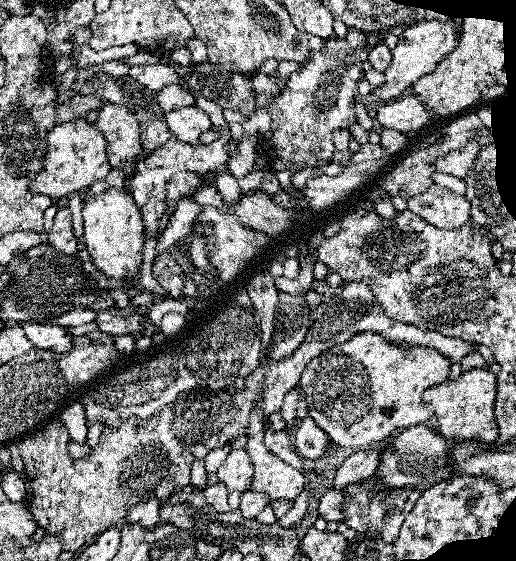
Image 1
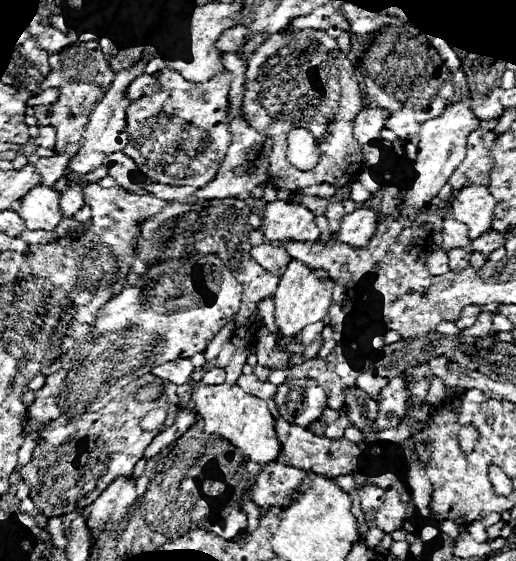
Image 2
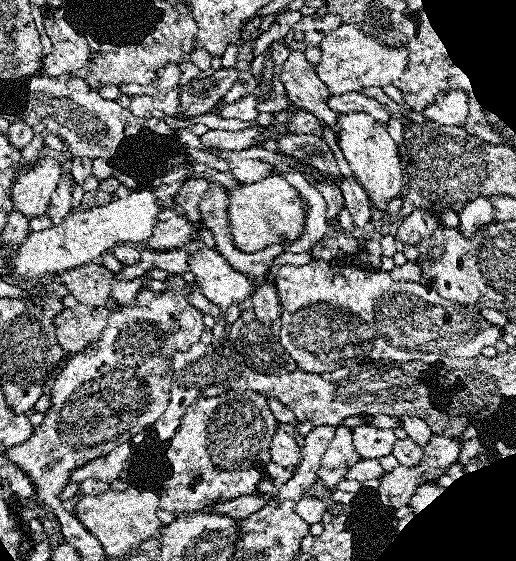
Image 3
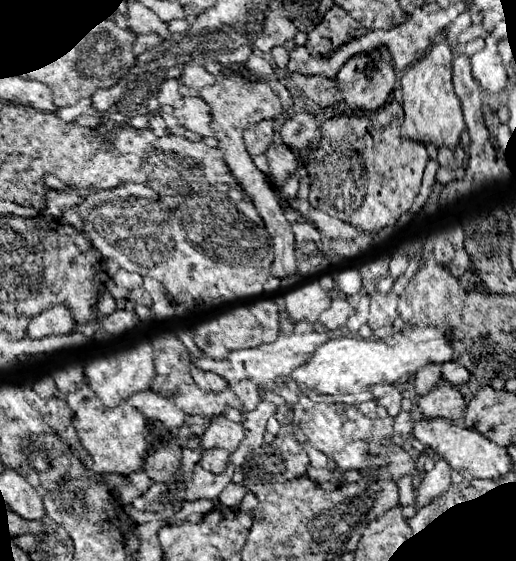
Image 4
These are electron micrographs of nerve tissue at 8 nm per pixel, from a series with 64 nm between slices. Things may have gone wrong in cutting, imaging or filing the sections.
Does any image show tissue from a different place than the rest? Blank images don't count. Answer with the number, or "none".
none

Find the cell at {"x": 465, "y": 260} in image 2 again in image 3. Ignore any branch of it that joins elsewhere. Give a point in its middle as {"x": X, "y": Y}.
{"x": 80, "y": 170}

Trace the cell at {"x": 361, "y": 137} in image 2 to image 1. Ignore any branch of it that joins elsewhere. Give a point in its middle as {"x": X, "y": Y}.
{"x": 440, "y": 206}

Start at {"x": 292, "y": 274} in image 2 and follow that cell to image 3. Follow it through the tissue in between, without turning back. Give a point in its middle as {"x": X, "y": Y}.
{"x": 267, "y": 212}

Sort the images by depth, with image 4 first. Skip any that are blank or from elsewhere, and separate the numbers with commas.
4, 1, 3, 2

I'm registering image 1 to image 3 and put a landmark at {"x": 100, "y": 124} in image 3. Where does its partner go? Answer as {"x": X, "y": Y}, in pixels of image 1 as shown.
{"x": 316, "y": 95}

